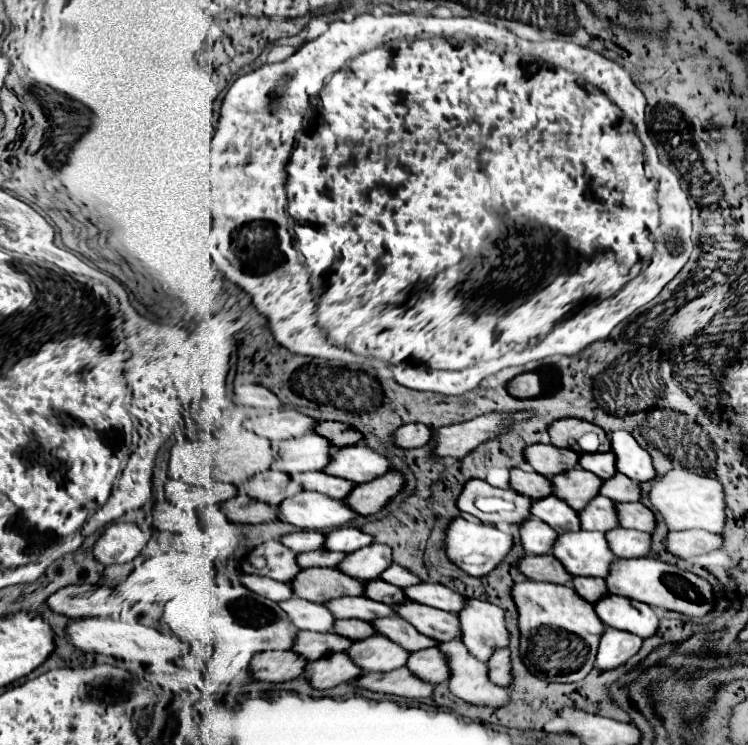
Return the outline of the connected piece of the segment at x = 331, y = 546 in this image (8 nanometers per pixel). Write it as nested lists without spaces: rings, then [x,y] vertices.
[[[340,526],[336,530],[330,530],[324,534],[324,548],[328,550],[336,550],[336,552],[352,552],[358,548],[364,548],[366,544],[372,544],[372,536],[364,534],[362,530],[354,528],[354,526]]]

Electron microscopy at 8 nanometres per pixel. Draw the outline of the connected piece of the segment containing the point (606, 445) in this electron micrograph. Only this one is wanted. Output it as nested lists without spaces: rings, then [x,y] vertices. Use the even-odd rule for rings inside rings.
[[[564,418],[560,422],[554,422],[548,428],[550,444],[560,446],[560,448],[570,448],[578,454],[582,452],[582,448],[578,446],[578,440],[580,440],[580,436],[584,436],[588,432],[594,432],[600,438],[598,452],[608,452],[610,450],[610,440],[606,436],[606,432],[596,424],[590,424],[590,422],[584,422],[584,420],[578,420],[578,418]]]

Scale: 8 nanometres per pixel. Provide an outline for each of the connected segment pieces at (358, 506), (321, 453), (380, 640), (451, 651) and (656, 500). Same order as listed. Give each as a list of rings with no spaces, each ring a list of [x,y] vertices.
[[[388,472],[372,482],[356,484],[356,490],[352,490],[348,498],[344,498],[344,504],[352,506],[352,510],[356,510],[356,514],[360,516],[370,516],[378,512],[392,496],[396,496],[402,486],[404,486],[402,474]]]
[[[314,432],[300,438],[280,440],[272,446],[276,450],[276,462],[272,464],[272,470],[286,474],[322,470],[330,460],[330,452],[334,450],[326,438]]]
[[[378,634],[354,640],[346,654],[364,672],[390,672],[404,666],[408,660],[408,652],[404,648]]]
[[[462,640],[440,642],[440,646],[436,648],[446,656],[450,668],[448,684],[454,696],[470,704],[486,704],[486,706],[502,706],[504,702],[508,702],[506,690],[488,680],[486,664],[472,658]]]
[[[672,468],[666,476],[656,478],[652,482],[650,492],[646,494],[648,508],[654,510],[654,514],[660,514],[666,522],[668,530],[690,530],[700,528],[706,532],[720,534],[724,528],[724,492],[722,484],[716,478],[700,476],[686,468]]]

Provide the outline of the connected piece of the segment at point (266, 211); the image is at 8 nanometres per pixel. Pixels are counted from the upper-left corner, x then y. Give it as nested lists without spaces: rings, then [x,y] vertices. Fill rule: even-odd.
[[[364,14],[364,16],[358,16],[350,24],[348,22],[332,22],[322,36],[318,36],[316,40],[306,42],[288,60],[276,62],[276,64],[264,64],[262,68],[258,68],[254,72],[248,72],[246,76],[238,76],[236,78],[236,82],[230,86],[228,94],[224,96],[224,102],[222,102],[222,108],[220,108],[218,128],[216,128],[214,140],[212,140],[212,152],[214,152],[212,154],[212,164],[228,164],[228,180],[224,180],[220,176],[216,178],[216,172],[214,172],[214,178],[212,178],[212,190],[214,190],[212,192],[212,214],[214,214],[214,234],[216,234],[216,240],[218,240],[218,252],[214,254],[214,262],[216,262],[218,270],[228,280],[232,280],[234,284],[238,284],[252,298],[252,304],[256,306],[256,310],[268,318],[270,328],[272,328],[272,334],[274,334],[274,338],[276,338],[276,342],[280,346],[288,348],[292,354],[316,356],[316,358],[322,358],[322,360],[338,360],[338,362],[344,362],[344,364],[358,364],[359,366],[365,365],[365,359],[368,361],[368,358],[375,358],[374,366],[377,367],[380,378],[392,378],[396,382],[400,382],[402,386],[412,388],[412,390],[430,390],[430,392],[440,392],[440,394],[464,394],[468,390],[474,390],[480,384],[482,378],[486,378],[490,374],[496,374],[496,372],[500,372],[506,366],[520,366],[520,364],[526,364],[526,362],[532,362],[532,360],[542,360],[542,358],[554,356],[554,354],[574,356],[582,348],[590,346],[592,342],[606,340],[610,336],[610,332],[614,330],[616,324],[620,324],[624,318],[628,318],[640,306],[644,306],[650,300],[654,300],[662,292],[662,288],[684,268],[684,264],[688,262],[688,258],[692,254],[692,240],[690,240],[690,232],[692,232],[690,212],[692,212],[692,208],[688,204],[688,196],[680,190],[680,184],[674,178],[674,174],[666,166],[662,166],[660,159],[656,156],[658,154],[656,145],[652,144],[652,140],[648,138],[648,126],[644,122],[646,98],[634,86],[634,82],[628,76],[628,72],[622,70],[616,62],[612,62],[612,60],[608,60],[608,58],[604,58],[604,56],[600,56],[600,54],[596,54],[596,52],[592,52],[588,48],[582,48],[578,44],[572,44],[572,42],[562,42],[562,40],[520,42],[518,40],[518,50],[522,54],[540,56],[540,58],[544,58],[546,62],[550,62],[554,66],[550,66],[550,64],[546,64],[542,60],[524,62],[518,54],[512,54],[504,46],[498,46],[496,42],[492,42],[492,30],[482,30],[482,32],[476,30],[476,20],[472,20],[472,18],[438,18],[438,16],[420,16],[420,14],[392,14],[392,16],[376,18],[372,14]],[[422,32],[428,34],[428,36],[442,36],[442,38],[428,38],[428,40],[416,38],[416,36],[422,36]],[[460,32],[466,34],[466,36],[470,36],[470,38],[482,38],[482,40],[470,40],[470,38],[450,38],[450,40],[446,40],[448,36],[456,36]],[[398,38],[416,38],[416,40],[408,40],[408,44],[410,42],[416,42],[414,48],[416,48],[416,54],[418,54],[418,62],[394,62],[396,44],[394,46],[382,46],[382,44],[388,44],[388,42],[398,40]],[[574,74],[580,76],[582,80],[598,86],[602,92],[598,88],[590,86],[590,84],[582,84],[580,86],[576,82]],[[580,120],[584,122],[582,124],[582,134],[576,130],[576,122],[580,122]],[[516,264],[528,264],[528,266],[524,266],[524,270],[520,270],[520,274],[512,274],[512,270],[516,270]],[[560,274],[564,274],[564,284],[552,284],[554,278],[560,276]]]

